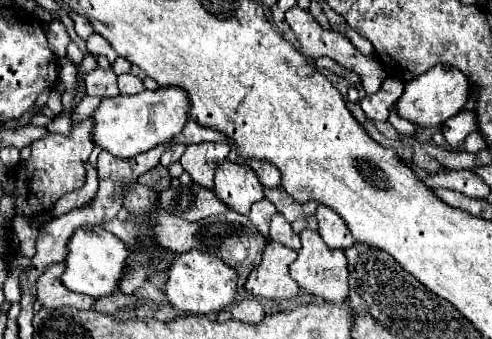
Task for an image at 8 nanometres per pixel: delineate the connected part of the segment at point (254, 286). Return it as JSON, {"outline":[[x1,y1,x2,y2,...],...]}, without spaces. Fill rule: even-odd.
{"outline":[[270,241,262,253,262,263,252,270,244,288,252,297,266,297,274,301,294,297,300,289,288,273,294,259,294,249]]}

